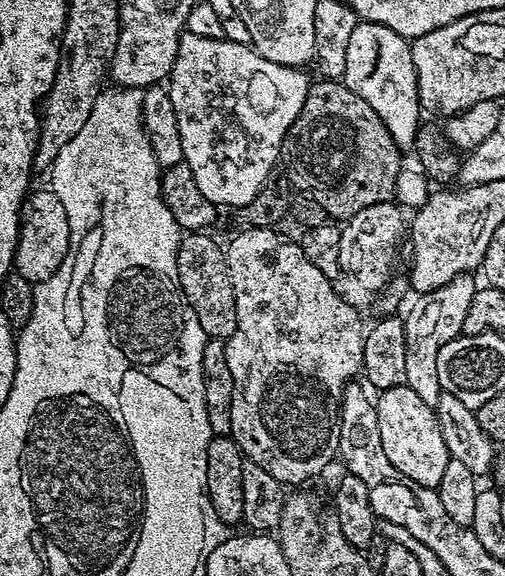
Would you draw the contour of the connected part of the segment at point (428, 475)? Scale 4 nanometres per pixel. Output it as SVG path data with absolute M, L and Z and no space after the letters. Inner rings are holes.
M405 383L385 388L377 396L380 397L375 397L374 403L378 434L386 458L390 458L393 466L406 474L406 478L436 489L442 482L442 474L450 457L446 442L442 442L442 430L438 426L435 407L422 402L422 398L418 398L418 394L414 394L414 390L410 390Z

